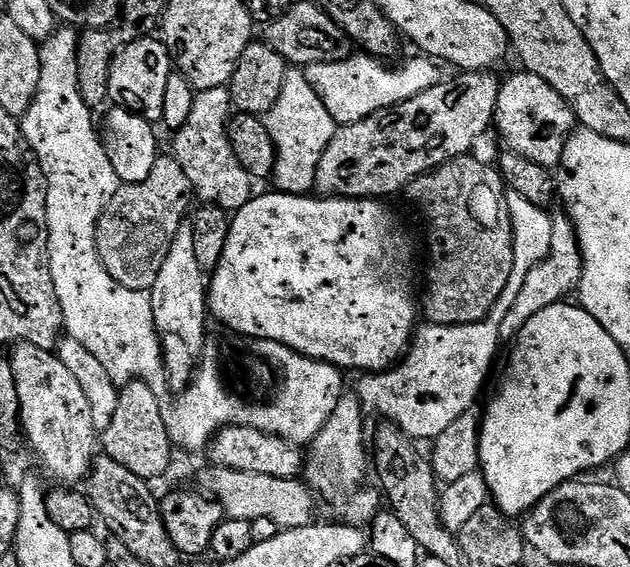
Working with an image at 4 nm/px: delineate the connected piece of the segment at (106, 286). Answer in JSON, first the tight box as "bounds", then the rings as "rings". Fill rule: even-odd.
{"bounds":[20,26,166,386],"rings":[[[60,26],[52,33],[52,37],[40,44],[40,61],[42,62],[42,74],[38,82],[38,94],[34,98],[32,105],[24,112],[20,120],[20,129],[24,132],[24,137],[28,145],[32,147],[32,151],[36,153],[36,161],[42,166],[42,174],[44,182],[47,184],[46,190],[46,222],[48,223],[48,261],[50,262],[50,274],[54,282],[54,290],[58,294],[58,302],[62,306],[62,318],[64,319],[64,332],[71,339],[82,342],[82,346],[86,346],[86,350],[90,350],[90,354],[94,354],[94,358],[98,358],[98,362],[102,362],[106,374],[110,374],[112,381],[118,386],[123,386],[134,382],[135,380],[144,380],[149,385],[155,385],[155,380],[163,381],[166,373],[164,370],[164,355],[160,349],[160,339],[156,333],[154,326],[154,310],[152,309],[152,298],[148,292],[139,292],[138,290],[130,290],[126,286],[122,286],[118,282],[114,282],[114,278],[110,278],[110,274],[106,270],[106,266],[102,266],[100,255],[98,254],[98,246],[96,245],[96,227],[104,213],[106,207],[114,198],[114,194],[120,188],[120,179],[118,174],[114,174],[114,166],[110,166],[110,158],[104,149],[104,141],[101,133],[98,131],[98,124],[92,121],[94,116],[93,109],[88,108],[86,102],[83,101],[82,94],[79,92],[78,80],[78,58],[77,53],[78,36],[71,27]]]}

